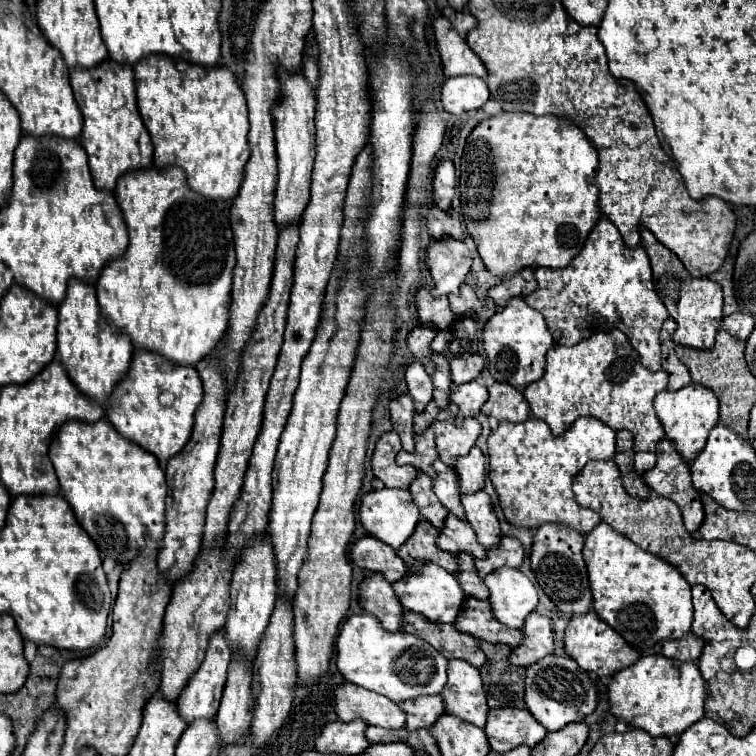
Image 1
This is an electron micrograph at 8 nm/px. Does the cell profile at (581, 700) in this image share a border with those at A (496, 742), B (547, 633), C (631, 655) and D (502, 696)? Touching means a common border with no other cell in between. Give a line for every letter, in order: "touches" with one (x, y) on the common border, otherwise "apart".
A: touches (537, 720)
B: touches (540, 660)
C: touches (579, 666)
D: touches (524, 689)

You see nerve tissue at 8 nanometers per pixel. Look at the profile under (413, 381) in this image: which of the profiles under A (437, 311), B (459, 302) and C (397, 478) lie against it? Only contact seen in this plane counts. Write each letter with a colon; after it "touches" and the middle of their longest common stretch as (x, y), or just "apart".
A: apart
B: apart
C: apart

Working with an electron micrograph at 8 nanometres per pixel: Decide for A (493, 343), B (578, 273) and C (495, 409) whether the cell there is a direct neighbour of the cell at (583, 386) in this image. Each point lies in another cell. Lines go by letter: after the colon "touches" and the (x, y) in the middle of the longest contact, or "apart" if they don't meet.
A: touches (544, 369)
B: touches (623, 333)
C: touches (527, 402)

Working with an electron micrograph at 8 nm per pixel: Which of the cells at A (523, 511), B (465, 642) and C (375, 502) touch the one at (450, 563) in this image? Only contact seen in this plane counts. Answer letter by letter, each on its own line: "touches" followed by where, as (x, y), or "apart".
A: apart
B: apart
C: touches (410, 535)

